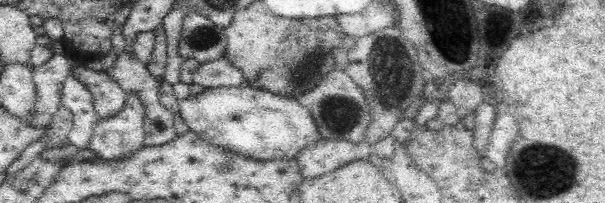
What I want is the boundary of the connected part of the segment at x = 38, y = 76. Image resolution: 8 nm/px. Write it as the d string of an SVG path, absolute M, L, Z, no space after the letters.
M58 52L53 53L48 62L35 66L32 69L35 98L32 114L28 116L30 120L26 120L28 127L32 127L32 129L44 129L50 124L54 113L61 107L60 96L62 84L64 79L69 75L70 70L71 66L68 56L66 54L58 54Z

